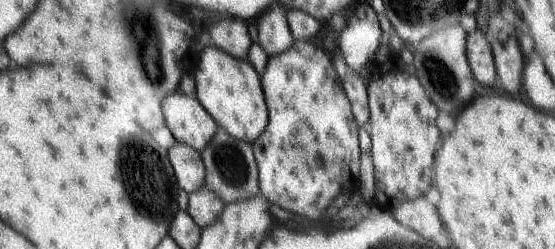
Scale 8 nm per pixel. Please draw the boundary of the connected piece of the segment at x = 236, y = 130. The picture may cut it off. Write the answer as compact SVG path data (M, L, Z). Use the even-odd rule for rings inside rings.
M204 47L193 71L196 96L202 108L232 138L254 144L266 130L269 116L260 75L247 60L238 60L220 48Z

